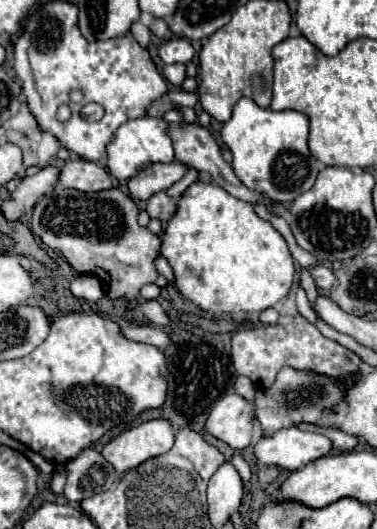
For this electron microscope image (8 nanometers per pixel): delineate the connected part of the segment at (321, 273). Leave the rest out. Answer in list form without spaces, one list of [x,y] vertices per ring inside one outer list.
[[[325,266],[313,268],[311,276],[313,276],[313,282],[317,284],[317,288],[325,288],[325,290],[329,290],[331,284],[333,284],[333,280],[335,280],[335,274],[329,268],[325,268]]]

